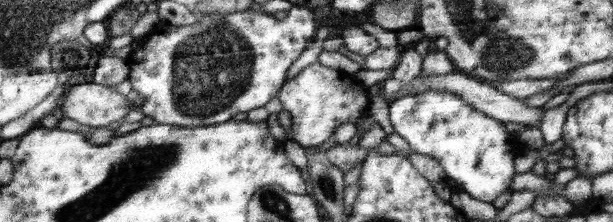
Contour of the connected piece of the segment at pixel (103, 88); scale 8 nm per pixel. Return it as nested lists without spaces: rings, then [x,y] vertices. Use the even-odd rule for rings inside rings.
[[[94,82],[70,85],[59,108],[59,115],[96,128],[107,127],[113,122],[123,123],[124,118],[130,114],[133,114],[133,104],[127,100],[126,95],[121,95],[113,87]]]

